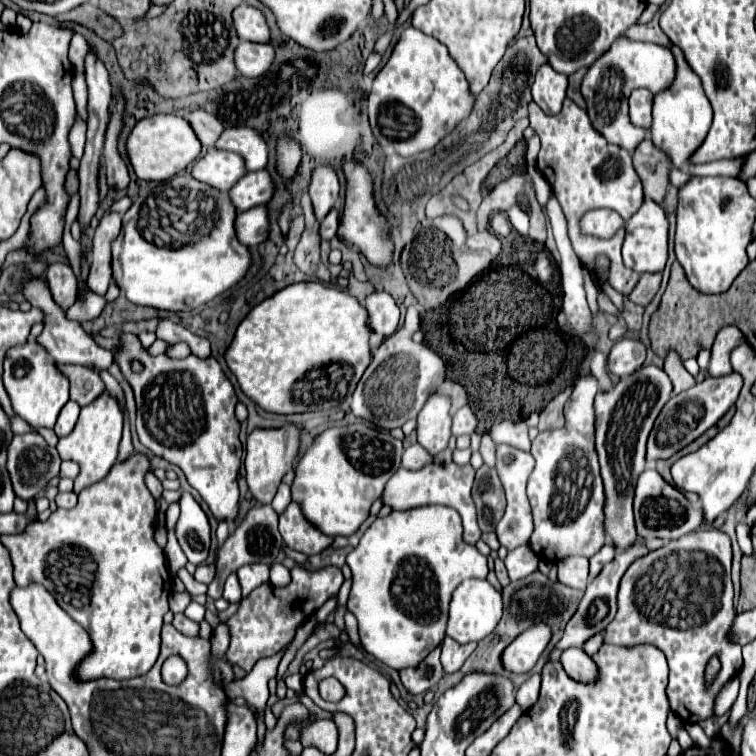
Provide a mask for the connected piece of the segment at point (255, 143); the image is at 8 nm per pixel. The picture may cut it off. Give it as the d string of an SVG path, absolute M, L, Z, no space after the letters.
M225 128L215 142L217 150L229 150L243 158L245 170L255 172L267 166L267 144L253 128Z

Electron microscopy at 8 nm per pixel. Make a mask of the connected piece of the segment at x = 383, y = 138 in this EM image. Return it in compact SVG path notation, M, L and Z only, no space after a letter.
M413 26L401 32L391 58L375 76L369 92L369 124L375 140L401 156L413 156L433 148L469 110L475 98L469 94L465 74L457 68L445 46Z

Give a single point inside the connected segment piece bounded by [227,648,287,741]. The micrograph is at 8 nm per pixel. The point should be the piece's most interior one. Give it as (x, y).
(253, 688)

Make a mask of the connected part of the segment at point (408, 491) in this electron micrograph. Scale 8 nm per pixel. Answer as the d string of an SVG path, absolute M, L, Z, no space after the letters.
M425 464L419 470L407 470L407 468L399 468L389 482L385 484L385 490L381 494L381 502L385 506L389 506L391 510L409 510L409 508L417 508L417 506L427 506L427 504L443 504L449 508L455 508L461 518L463 518L463 540L467 544L473 544L481 538L481 530L477 526L477 514L475 514L475 506L471 500L471 488L473 488L473 474L475 470L467 464L467 466L457 466L457 464L447 464L447 466L439 466L439 464Z

